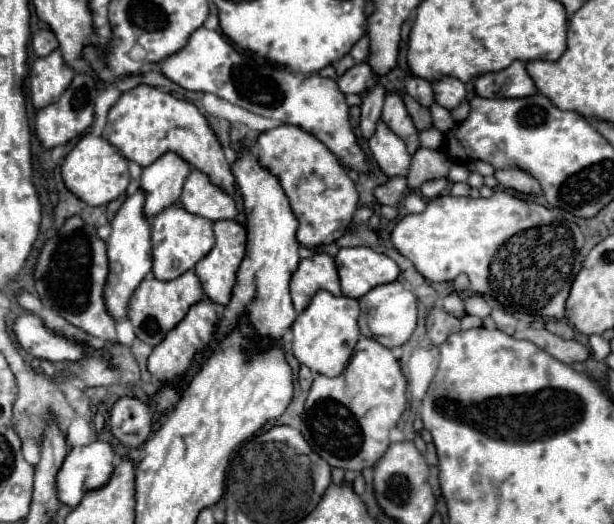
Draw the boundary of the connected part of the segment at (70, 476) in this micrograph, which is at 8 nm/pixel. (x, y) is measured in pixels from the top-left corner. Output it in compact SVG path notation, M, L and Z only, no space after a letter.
M96 440L90 446L70 450L58 472L58 500L74 508L86 492L106 486L112 472L114 452L110 444Z

